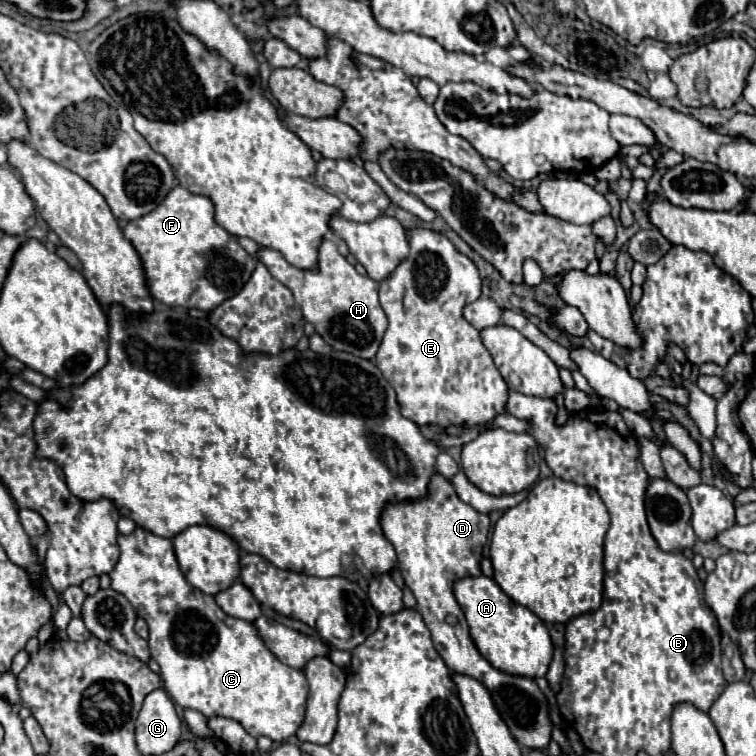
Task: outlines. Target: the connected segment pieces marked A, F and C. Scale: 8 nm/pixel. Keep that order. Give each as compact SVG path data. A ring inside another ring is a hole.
M485 575L463 577L453 583L453 593L465 613L471 639L479 653L499 671L521 677L543 677L549 669L553 643L545 623L527 607L517 605L505 591Z
M183 187L171 189L163 203L145 217L129 221L123 235L141 257L151 297L169 307L211 311L221 301L237 295L257 265L257 259L215 223L211 199L193 195Z
M137 527L131 535L119 535L117 537L119 545L119 561L115 569L109 573L111 577L111 587L125 595L127 601L133 605L139 617L143 617L149 625L149 649L151 657L159 663L161 667L161 679L167 683L167 693L175 703L179 703L185 709L195 709L203 713L205 717L215 717L223 715L227 719L233 719L243 725L243 729L251 737L269 737L277 743L285 741L287 737L295 735L299 725L303 723L305 717L305 701L307 701L307 679L301 669L293 669L283 665L257 637L257 629L253 623L233 619L225 615L215 599L203 593L197 593L183 577L179 563L173 553L173 543L171 539L153 535L141 527ZM169 595L177 603L177 611L171 613L161 613L159 609L159 599Z

